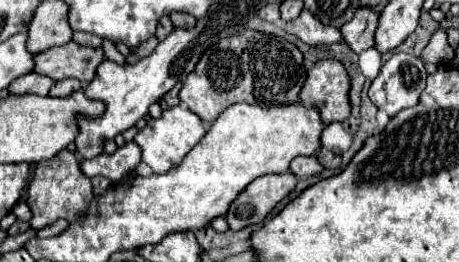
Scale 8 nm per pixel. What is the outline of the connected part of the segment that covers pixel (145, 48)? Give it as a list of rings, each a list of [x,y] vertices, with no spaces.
[[[151,37],[151,39],[147,39],[145,43],[141,43],[135,51],[131,51],[131,55],[127,57],[127,63],[137,63],[139,59],[143,59],[143,57],[147,57],[149,53],[153,53],[153,49],[157,47],[157,37]]]

